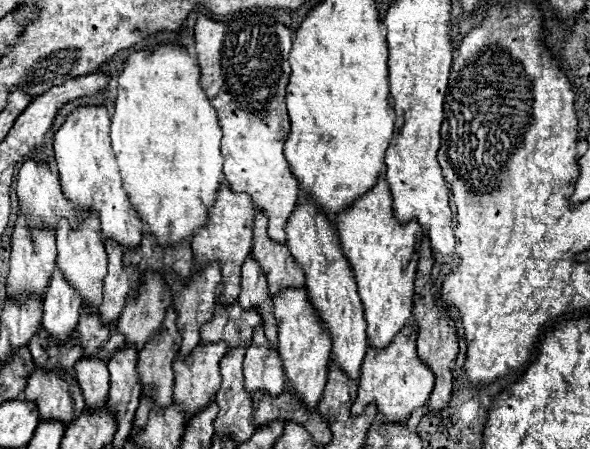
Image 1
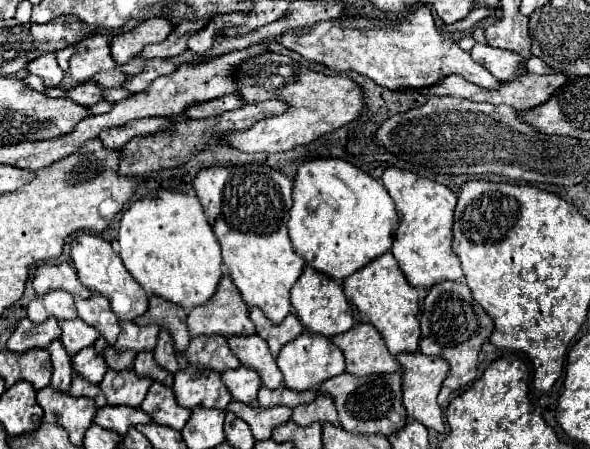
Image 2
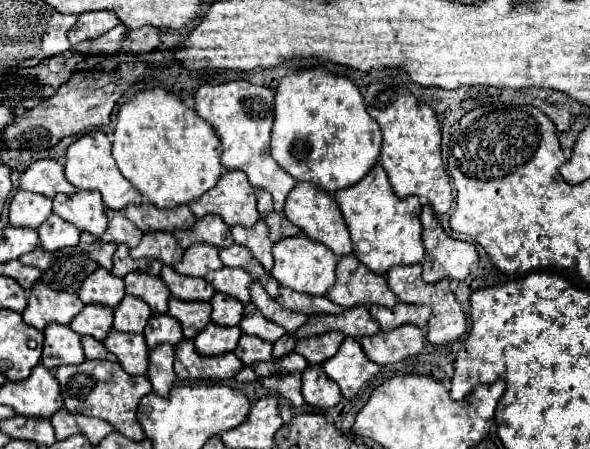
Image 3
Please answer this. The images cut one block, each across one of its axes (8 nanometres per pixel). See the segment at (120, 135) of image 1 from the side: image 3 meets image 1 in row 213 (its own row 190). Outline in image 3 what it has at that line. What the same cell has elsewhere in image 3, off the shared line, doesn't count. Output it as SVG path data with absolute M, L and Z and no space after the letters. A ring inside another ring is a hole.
M152 88L136 94L118 110L118 124L114 128L112 142L116 166L122 172L122 176L144 196L144 200L160 210L190 204L198 200L204 192L214 188L218 178L226 172L226 168L220 162L220 152L222 152L220 140L212 126L206 120L202 120L194 110L186 108L180 98L168 94L162 88Z

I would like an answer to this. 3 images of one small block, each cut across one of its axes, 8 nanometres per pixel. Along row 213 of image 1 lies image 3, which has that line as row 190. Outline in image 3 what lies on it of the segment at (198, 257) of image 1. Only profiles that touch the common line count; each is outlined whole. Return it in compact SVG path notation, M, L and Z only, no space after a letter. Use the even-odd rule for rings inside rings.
M230 170L224 174L212 190L190 204L190 210L196 218L216 214L228 226L250 228L260 220L254 188L240 170Z

